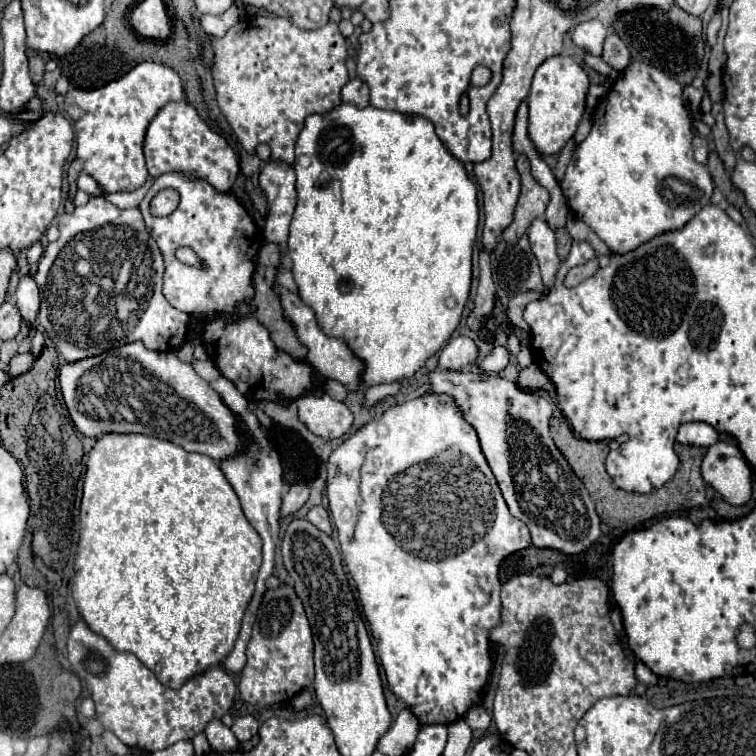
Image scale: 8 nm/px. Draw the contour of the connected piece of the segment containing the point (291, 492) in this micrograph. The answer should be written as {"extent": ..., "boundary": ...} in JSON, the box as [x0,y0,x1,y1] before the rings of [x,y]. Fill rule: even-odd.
{"extent":[280,484,310,518],"boundary":[[[306,484],[290,486],[284,500],[282,500],[282,510],[280,510],[282,518],[286,518],[286,516],[294,514],[296,510],[300,510],[300,506],[308,500],[308,492],[310,492],[310,488]]]}

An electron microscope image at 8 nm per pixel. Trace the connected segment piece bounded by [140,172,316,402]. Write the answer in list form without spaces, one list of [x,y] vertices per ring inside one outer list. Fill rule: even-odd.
[[[162,174],[156,178],[154,186],[148,190],[148,194],[144,196],[140,210],[144,214],[146,220],[146,228],[152,234],[152,238],[158,242],[162,254],[164,254],[164,262],[166,262],[166,274],[164,274],[164,296],[166,300],[192,316],[200,316],[200,318],[208,318],[208,324],[204,328],[204,344],[206,344],[206,352],[210,354],[210,358],[214,360],[214,364],[220,368],[222,376],[226,376],[228,380],[234,382],[234,386],[250,400],[250,402],[258,402],[258,400],[288,400],[288,398],[298,398],[302,394],[312,392],[316,386],[312,382],[312,368],[304,362],[296,362],[292,360],[288,354],[276,350],[276,346],[272,344],[268,330],[252,316],[252,306],[250,306],[250,298],[252,298],[252,272],[256,266],[256,254],[262,246],[262,238],[260,232],[256,230],[252,218],[248,216],[248,212],[238,204],[238,200],[230,194],[218,194],[208,182],[202,180],[188,180],[182,174]],[[166,188],[174,188],[180,194],[180,204],[178,208],[170,214],[170,216],[152,216],[150,214],[150,202],[152,198]],[[182,246],[192,248],[204,262],[206,268],[194,268],[194,266],[186,266],[182,264],[174,252]]]

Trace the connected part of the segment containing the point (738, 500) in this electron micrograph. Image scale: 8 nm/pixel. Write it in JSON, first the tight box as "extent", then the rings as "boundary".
{"extent":[702,440,752,506],"boundary":[[[718,440],[702,460],[702,478],[732,506],[742,506],[752,496],[750,468],[742,452]]]}

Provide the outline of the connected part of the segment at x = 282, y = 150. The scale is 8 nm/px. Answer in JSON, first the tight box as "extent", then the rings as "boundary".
{"extent":[210,16,348,164],"boundary":[[[260,16],[254,20],[242,20],[228,30],[224,38],[210,38],[214,50],[214,86],[218,94],[218,106],[224,112],[230,128],[240,140],[242,148],[254,154],[254,148],[266,142],[272,148],[270,160],[280,160],[286,164],[294,162],[294,146],[304,120],[310,114],[330,112],[340,104],[340,90],[348,82],[346,58],[348,46],[346,38],[340,34],[338,24],[328,22],[318,30],[300,30],[288,18],[280,16]]]}

